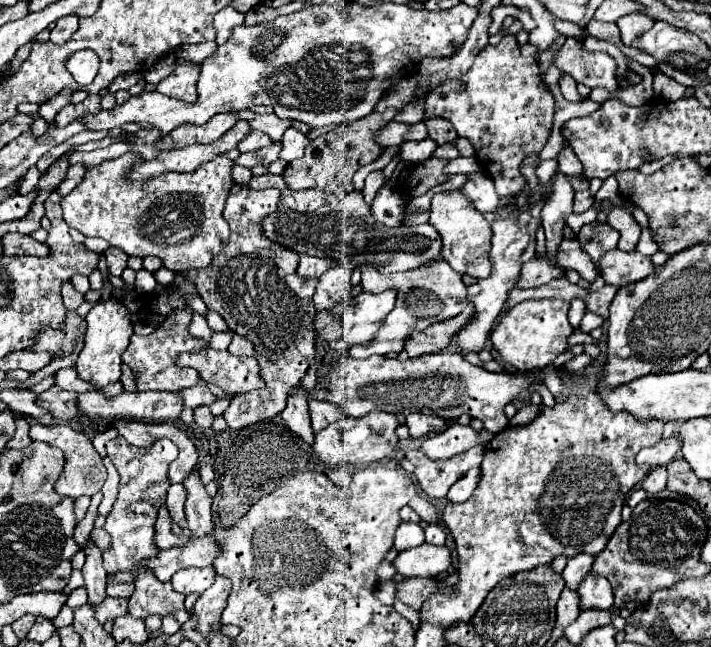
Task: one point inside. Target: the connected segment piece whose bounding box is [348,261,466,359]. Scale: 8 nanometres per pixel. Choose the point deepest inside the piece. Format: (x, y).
(430, 293)

